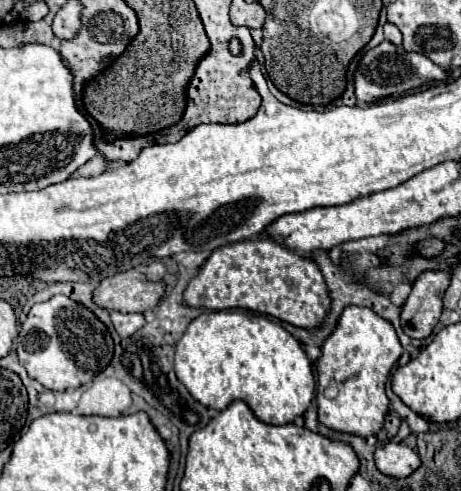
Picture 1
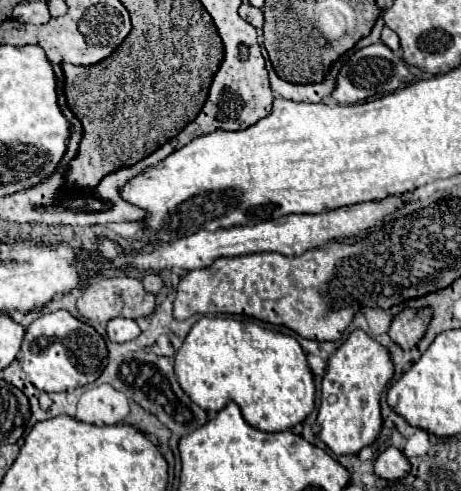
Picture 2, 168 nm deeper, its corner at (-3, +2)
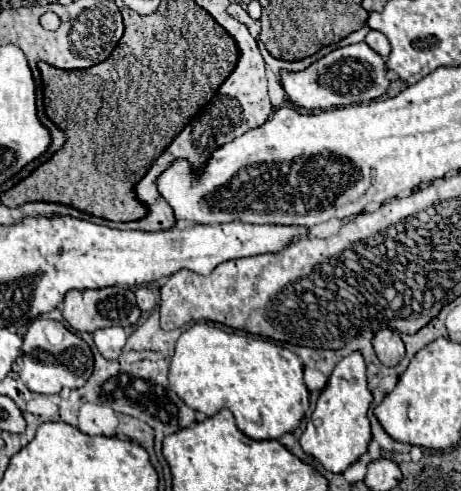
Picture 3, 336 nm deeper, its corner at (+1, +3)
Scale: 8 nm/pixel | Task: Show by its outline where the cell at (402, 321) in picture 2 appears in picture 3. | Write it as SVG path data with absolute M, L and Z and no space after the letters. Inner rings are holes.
M383 329L373 339L375 353L383 365L397 365L405 355L405 345L401 341L401 333L393 329Z

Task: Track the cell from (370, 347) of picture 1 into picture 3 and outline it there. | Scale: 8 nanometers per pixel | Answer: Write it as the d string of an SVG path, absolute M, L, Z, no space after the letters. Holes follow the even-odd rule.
M353 351L347 357L343 357L329 375L327 385L317 399L315 411L301 435L301 447L309 455L319 459L325 469L343 473L353 461L367 453L367 445L371 441L371 423L367 411L371 401L373 393L369 389L363 353Z

